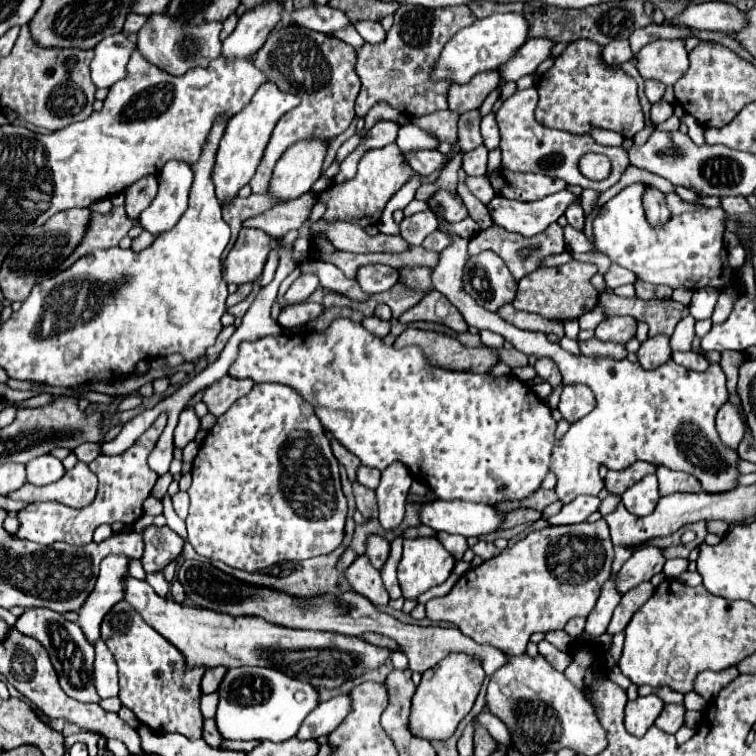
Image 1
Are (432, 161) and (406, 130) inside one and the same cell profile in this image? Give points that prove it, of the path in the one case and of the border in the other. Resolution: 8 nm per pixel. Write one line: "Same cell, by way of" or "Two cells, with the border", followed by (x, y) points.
Two cells, with the border (401, 152), (413, 151), (418, 149), (437, 149)

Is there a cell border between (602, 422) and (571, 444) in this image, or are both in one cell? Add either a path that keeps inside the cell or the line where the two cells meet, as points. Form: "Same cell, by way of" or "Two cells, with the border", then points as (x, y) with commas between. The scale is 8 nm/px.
Same cell, by way of (589, 430)

